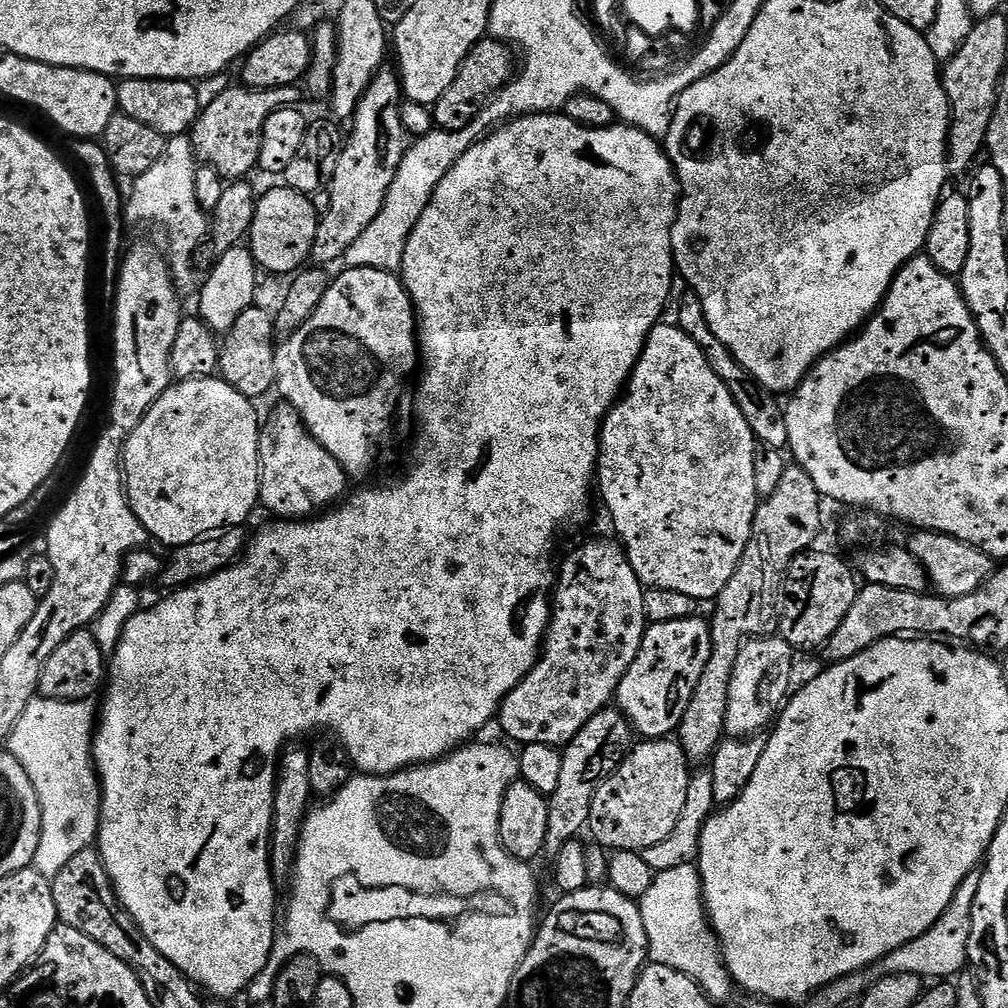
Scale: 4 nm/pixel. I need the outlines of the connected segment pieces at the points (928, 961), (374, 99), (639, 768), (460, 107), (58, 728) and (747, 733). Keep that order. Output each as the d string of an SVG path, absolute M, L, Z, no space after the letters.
M979 871L969 874L960 883L960 889L954 894L948 909L918 938L906 942L894 954L890 954L882 961L882 968L888 974L914 974L921 978L929 978L936 982L945 978L956 978L965 971L968 964L968 943L970 942L970 930L972 929L972 911L974 910L974 898L978 895Z
M382 70L372 79L372 85L366 90L366 94L356 107L352 115L350 127L352 133L347 133L340 149L340 157L336 163L336 169L330 181L328 192L330 194L330 210L322 217L319 217L316 225L316 237L312 247L311 263L316 266L329 266L335 262L343 261L346 250L358 242L358 234L378 218L382 210L382 202L386 202L386 194L390 190L390 182L394 182L394 174L398 174L398 166L402 162L406 151L406 133L402 126L401 104L406 97L404 87L400 84L400 77L395 71Z
M645 739L637 743L594 794L587 826L591 839L612 852L641 854L650 846L658 846L658 842L666 842L682 818L688 787L694 782L688 767L688 755L675 739Z
M485 38L475 44L470 54L466 54L454 82L450 82L450 90L446 90L446 94L442 94L438 102L431 105L435 127L441 133L457 132L470 126L489 102L496 99L496 95L508 85L514 75L512 52L513 49L504 41Z
M33 698L26 706L26 710L22 710L22 718L18 718L18 722L12 727L12 733L8 736L7 752L14 758L18 758L18 762L22 762L22 770L26 770L26 778L30 778L30 782L34 786L34 794L38 794L38 806L42 810L42 834L38 838L38 854L36 855L34 867L38 874L49 878L56 876L58 870L62 870L62 866L66 866L66 862L70 862L70 858L74 858L74 854L93 847L100 835L100 777L96 774L96 762L92 759L92 737L94 735L94 725L98 720L98 712L95 707L92 709L90 705L91 703L88 700Z
M779 634L745 640L738 654L738 662L734 662L734 674L730 678L725 737L743 740L761 735L773 727L790 696L788 687L792 684L792 656L794 649Z

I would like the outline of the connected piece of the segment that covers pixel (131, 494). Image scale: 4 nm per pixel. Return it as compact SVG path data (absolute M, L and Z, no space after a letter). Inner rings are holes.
M207 376L206 378L194 378L193 380L176 380L169 384L168 388L162 395L154 402L154 406L150 406L150 410L142 418L142 422L138 422L138 426L128 435L128 440L124 444L124 455L122 457L122 467L124 470L124 487L128 493L128 501L134 510L134 514L142 522L142 526L146 526L149 537L153 541L161 540L162 543L168 544L167 546L179 546L181 544L189 544L203 536L211 536L219 533L222 528L234 528L245 523L244 519L251 514L252 511L257 511L258 501L260 499L260 459L258 458L258 446L260 445L260 426L262 423L261 413L256 413L257 405L251 400L247 400L242 394L238 394L238 390L234 390L234 386L230 386L227 382L216 376Z

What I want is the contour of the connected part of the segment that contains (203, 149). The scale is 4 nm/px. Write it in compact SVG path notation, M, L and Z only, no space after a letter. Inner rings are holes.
M237 86L237 88L228 88L225 92L218 93L209 104L207 101L201 107L200 117L192 124L190 139L197 161L201 165L213 168L221 180L225 182L245 179L249 175L247 172L253 171L255 173L260 162L262 126L266 122L266 118L270 118L270 114L274 114L274 110L279 108L299 105L301 103L299 101L299 91L301 92L301 89L296 86L290 88L267 88L266 90Z

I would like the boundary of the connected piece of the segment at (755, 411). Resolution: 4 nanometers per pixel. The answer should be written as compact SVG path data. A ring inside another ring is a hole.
M691 290L681 300L678 322L682 331L700 347L702 354L706 354L706 362L710 362L710 370L714 370L714 374L718 374L718 378L722 378L722 382L726 386L726 390L730 390L734 402L738 402L738 410L742 410L742 414L757 441L765 448L787 449L788 427L786 426L786 411L782 404L776 401L779 399L768 389L760 387L755 378L733 358L730 350L726 350L726 346L722 346L722 342L714 334L714 330L710 330L710 322L706 322L706 314L702 310L702 302L696 297L695 292Z

